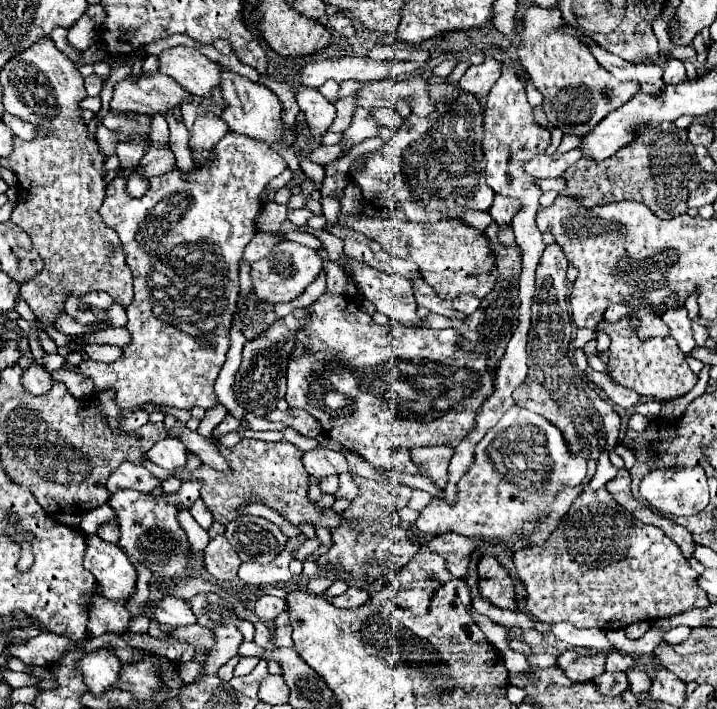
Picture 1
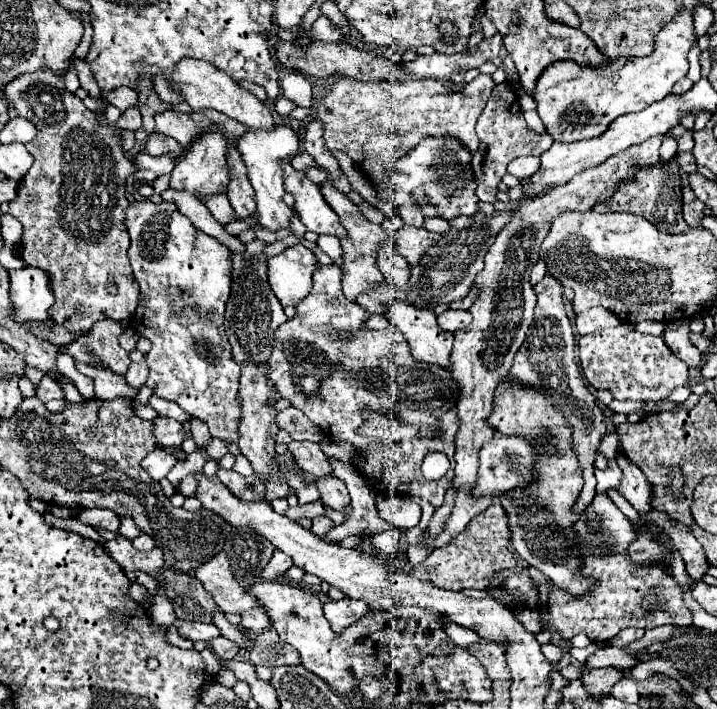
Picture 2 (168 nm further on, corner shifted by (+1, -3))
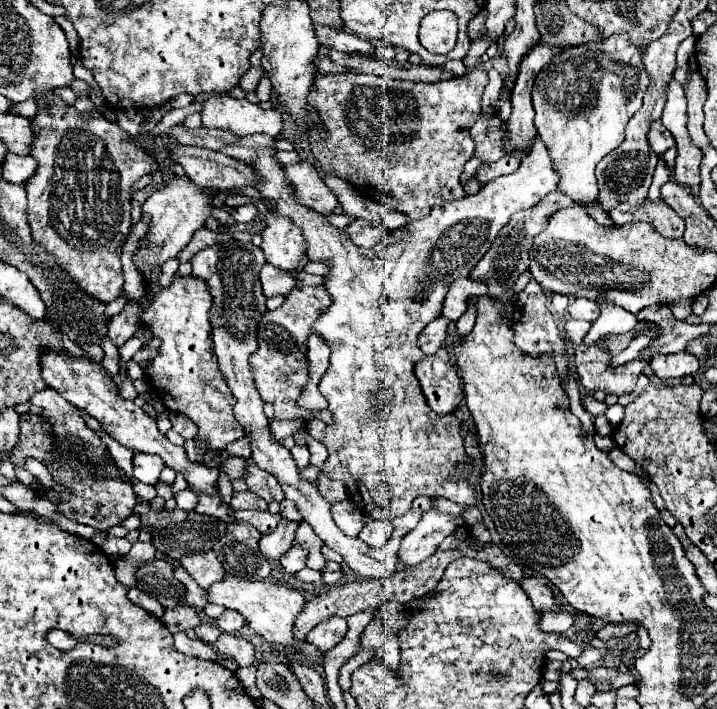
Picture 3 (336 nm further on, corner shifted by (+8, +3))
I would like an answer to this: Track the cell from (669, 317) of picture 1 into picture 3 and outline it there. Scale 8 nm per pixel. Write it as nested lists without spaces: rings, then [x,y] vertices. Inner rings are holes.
[[[678,351],[672,355],[658,355],[650,361],[650,369],[658,377],[686,377],[698,371],[698,359],[688,351]]]

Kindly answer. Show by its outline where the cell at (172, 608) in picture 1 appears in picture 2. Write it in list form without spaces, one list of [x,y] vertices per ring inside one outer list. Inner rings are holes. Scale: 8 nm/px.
[[[177,619],[175,625],[177,625],[177,629],[179,629],[179,635],[183,635],[183,637],[187,637],[187,639],[191,639],[191,641],[199,641],[199,639],[211,641],[211,639],[215,639],[215,637],[221,635],[221,631],[219,631],[213,623],[205,625],[205,623],[179,621],[179,619]]]

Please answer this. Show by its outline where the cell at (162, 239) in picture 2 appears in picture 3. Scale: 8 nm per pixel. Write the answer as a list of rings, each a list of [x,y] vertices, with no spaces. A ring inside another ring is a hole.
[[[136,263],[136,269],[152,293],[152,301],[144,307],[142,323],[154,333],[154,337],[162,339],[158,355],[150,359],[144,369],[146,379],[170,411],[184,413],[198,425],[198,437],[204,439],[210,449],[222,451],[228,443],[242,439],[244,431],[232,413],[236,397],[228,391],[224,375],[216,363],[216,353],[212,351],[212,325],[208,315],[212,307],[212,293],[208,283],[196,275],[182,277],[174,273],[170,285],[160,287],[158,281],[162,267],[144,267],[142,263]]]

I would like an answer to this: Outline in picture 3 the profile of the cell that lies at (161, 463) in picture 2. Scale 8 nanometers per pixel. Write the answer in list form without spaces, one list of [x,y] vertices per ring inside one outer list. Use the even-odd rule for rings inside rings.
[[[134,455],[134,477],[138,481],[156,485],[162,469],[164,461],[158,455]]]

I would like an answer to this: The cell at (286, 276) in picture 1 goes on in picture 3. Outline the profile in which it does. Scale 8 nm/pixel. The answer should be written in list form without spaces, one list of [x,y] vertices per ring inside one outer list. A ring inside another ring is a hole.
[[[270,261],[264,263],[260,271],[260,281],[262,281],[262,291],[266,297],[288,295],[296,287],[296,275],[292,275],[292,271],[282,271]]]

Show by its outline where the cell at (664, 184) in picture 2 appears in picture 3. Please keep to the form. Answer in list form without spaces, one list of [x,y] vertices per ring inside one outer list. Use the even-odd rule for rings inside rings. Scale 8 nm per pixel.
[[[660,197],[658,201],[652,199],[644,199],[640,205],[634,207],[626,207],[626,209],[610,209],[608,217],[612,219],[612,223],[616,225],[624,225],[628,221],[648,221],[650,225],[656,227],[656,231],[664,237],[672,237],[678,239],[684,233],[684,221],[674,213],[672,207],[668,207],[664,203],[664,199]]]

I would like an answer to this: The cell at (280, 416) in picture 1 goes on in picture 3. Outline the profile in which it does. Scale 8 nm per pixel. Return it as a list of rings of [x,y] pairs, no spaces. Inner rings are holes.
[[[272,419],[272,421],[270,421],[270,427],[272,427],[272,435],[276,435],[276,439],[282,441],[284,437],[290,437],[290,435],[302,431],[304,421],[298,421],[298,419],[290,419],[290,421]]]

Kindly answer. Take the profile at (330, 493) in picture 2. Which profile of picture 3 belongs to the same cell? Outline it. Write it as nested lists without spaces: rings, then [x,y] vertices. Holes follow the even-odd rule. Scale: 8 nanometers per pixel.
[[[352,499],[330,503],[330,509],[332,509],[332,517],[334,517],[336,525],[346,535],[356,537],[360,533],[360,529],[364,527],[364,523],[362,523],[362,511],[360,511],[360,507],[356,507],[352,503]]]

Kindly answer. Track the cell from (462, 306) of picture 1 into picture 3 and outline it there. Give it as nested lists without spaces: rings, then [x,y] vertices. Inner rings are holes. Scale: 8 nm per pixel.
[[[436,317],[434,321],[430,321],[426,327],[424,327],[424,331],[420,333],[420,337],[418,337],[418,345],[420,345],[420,349],[424,351],[424,353],[436,353],[436,349],[444,343],[444,339],[446,339],[446,331],[448,331],[448,325],[450,325],[450,319],[446,319],[446,317]]]

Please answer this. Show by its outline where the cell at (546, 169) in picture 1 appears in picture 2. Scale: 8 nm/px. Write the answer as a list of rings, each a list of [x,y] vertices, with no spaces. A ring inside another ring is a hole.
[[[519,157],[511,161],[511,165],[507,167],[507,173],[515,175],[517,179],[525,179],[525,177],[531,177],[531,173],[535,173],[537,169],[539,169],[537,157]]]

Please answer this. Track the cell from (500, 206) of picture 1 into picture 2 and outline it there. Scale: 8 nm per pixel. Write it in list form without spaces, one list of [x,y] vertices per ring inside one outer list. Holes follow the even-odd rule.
[[[663,135],[653,137],[649,141],[643,141],[635,147],[629,147],[613,157],[609,157],[603,165],[591,167],[583,171],[581,175],[573,177],[567,185],[555,187],[549,193],[529,201],[523,205],[511,221],[499,231],[499,237],[491,245],[483,271],[475,277],[475,289],[477,289],[477,301],[471,305],[469,313],[473,315],[473,323],[465,329],[455,331],[453,341],[453,353],[451,353],[451,375],[455,381],[459,381],[459,389],[463,389],[463,397],[459,397],[457,413],[459,413],[459,433],[455,437],[455,479],[449,487],[455,487],[455,507],[451,511],[451,517],[447,517],[447,525],[443,525],[443,531],[427,541],[431,549],[445,547],[449,541],[453,541],[467,523],[483,513],[491,503],[493,497],[467,497],[467,489],[475,485],[477,469],[479,469],[479,449],[483,443],[491,441],[493,429],[487,425],[487,417],[491,413],[493,403],[493,391],[499,385],[503,377],[507,377],[513,357],[519,351],[523,339],[527,337],[527,329],[533,323],[533,309],[535,309],[535,291],[529,283],[529,273],[533,265],[539,259],[539,247],[543,239],[547,237],[551,229],[551,221],[565,211],[591,211],[595,205],[605,203],[613,197],[615,189],[623,181],[631,181],[635,177],[635,169],[643,169],[647,165],[659,163],[659,147],[663,143]]]

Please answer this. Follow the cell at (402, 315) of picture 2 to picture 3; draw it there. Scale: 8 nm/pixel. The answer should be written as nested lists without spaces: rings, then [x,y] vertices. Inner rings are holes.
[[[442,345],[434,355],[424,355],[416,361],[414,375],[422,385],[428,405],[436,413],[454,413],[458,409],[462,401],[460,379],[446,345]]]

